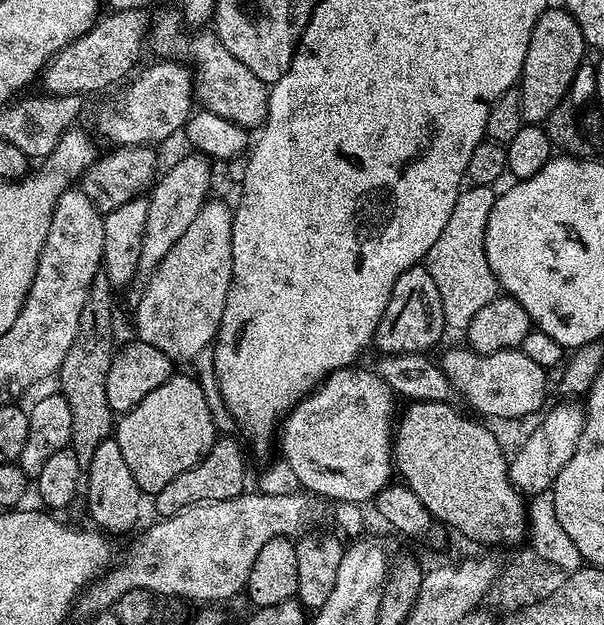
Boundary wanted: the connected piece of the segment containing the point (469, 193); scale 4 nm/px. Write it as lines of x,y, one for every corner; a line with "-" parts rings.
472,184
465,187
461,191
460,197
454,202
454,210
450,210
450,218
447,219
442,234
438,234
434,246
430,246
430,250
423,258
423,267
428,269
430,278
434,278
434,286
438,286
438,298
442,298
444,322
449,329
467,329
474,314
478,314
478,310
482,310
482,306
486,306
498,294
496,279
490,270
490,264
486,262
486,248
484,246
486,222
497,195
497,189
487,184

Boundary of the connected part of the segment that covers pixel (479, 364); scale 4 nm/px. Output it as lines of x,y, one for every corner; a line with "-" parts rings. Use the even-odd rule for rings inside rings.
461,346
450,349
444,357
439,358
438,365
457,393
461,397
464,395
465,402
473,408
471,411
481,412
476,413
481,417
497,416
500,420
520,420
523,416
535,417
545,407
544,395
548,392
549,373
517,349
475,352
473,348

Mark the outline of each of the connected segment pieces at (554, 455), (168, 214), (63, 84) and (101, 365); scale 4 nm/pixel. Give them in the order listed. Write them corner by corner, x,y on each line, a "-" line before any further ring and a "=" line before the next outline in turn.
576,402
560,403
564,404
556,404
552,409
549,407
539,417
540,425
521,442
516,457
508,460
508,477
521,494
549,491
556,483
562,466
566,466
566,462
570,462
570,458
574,454
584,425
584,408
576,405
579,404
=
195,150
189,151
189,153
189,156
182,157
169,172
161,171
147,193
146,234
142,234
142,258
138,258
138,273
140,274
151,274
156,271
162,258
166,258
166,254
170,252
170,246
174,246
174,242
178,242
178,238
182,238
182,234
186,234
190,222
194,222
198,210
209,199
208,187
212,184
213,161
=
122,10
101,15
91,30
70,42
44,67
43,91
53,96
87,97
88,92
104,92
111,84
119,85
141,63
140,51
146,48
149,32
147,11
=
103,274
93,278
92,287
86,294
85,305
82,306
78,320
78,332
66,358
62,358
62,366
58,373
60,380
59,395
66,398
72,411
72,443
81,466
87,466
90,458
94,458
94,450
109,439
114,432
114,413
106,402
106,374
110,370
110,362
114,355
112,344
112,295
114,289
111,282

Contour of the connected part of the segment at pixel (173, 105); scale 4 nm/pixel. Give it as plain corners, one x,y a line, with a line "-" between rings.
156,63
160,64
152,64
149,68
141,67
123,85
123,88
125,88
124,93
120,96
120,101
110,101
97,114
96,120
100,123
100,132
109,140
109,145
139,144
141,146
156,146
159,140
168,140
175,132
177,135
183,129
189,116
192,115
194,111
193,77
189,73
187,76
180,69
183,67
179,63

